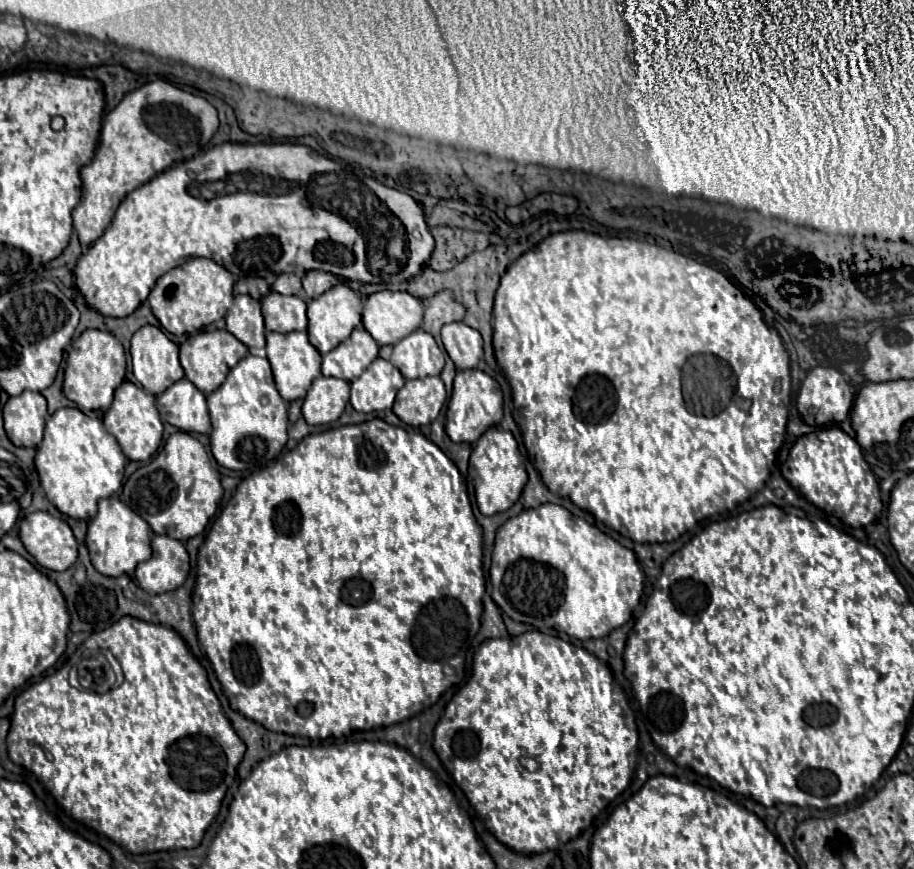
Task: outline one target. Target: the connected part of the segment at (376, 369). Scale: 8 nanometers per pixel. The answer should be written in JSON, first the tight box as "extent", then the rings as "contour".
{"extent":[351,357,403,413],"contour":[[[377,357],[363,375],[351,383],[351,405],[359,413],[391,409],[395,393],[403,387],[403,383],[403,375],[389,361]]]}

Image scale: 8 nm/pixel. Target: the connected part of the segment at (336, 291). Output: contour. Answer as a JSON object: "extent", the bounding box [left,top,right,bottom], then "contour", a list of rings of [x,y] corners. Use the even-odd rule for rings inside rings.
{"extent":[307,283,363,353],"contour":[[[337,283],[335,287],[331,287],[331,291],[325,291],[321,297],[313,299],[307,305],[307,317],[309,317],[309,341],[311,345],[321,353],[329,353],[331,349],[335,349],[341,341],[345,341],[351,331],[355,327],[361,325],[361,311],[363,311],[363,303],[361,297],[345,283]]]}

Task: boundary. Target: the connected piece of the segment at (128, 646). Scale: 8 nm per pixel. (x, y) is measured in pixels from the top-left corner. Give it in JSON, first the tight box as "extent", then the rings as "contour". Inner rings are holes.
{"extent":[7,617,245,853],"contour":[[[123,617],[117,623],[113,623],[111,627],[97,633],[97,637],[101,639],[103,645],[107,645],[107,649],[115,655],[115,659],[119,659],[123,675],[125,675],[123,685],[99,695],[99,693],[81,691],[81,689],[71,687],[69,681],[67,681],[67,673],[53,673],[53,675],[45,677],[43,681],[29,685],[15,699],[15,711],[11,715],[11,729],[9,729],[9,735],[7,735],[9,757],[11,757],[13,763],[23,765],[25,769],[33,771],[35,777],[47,787],[47,791],[55,797],[55,801],[69,815],[73,815],[77,821],[93,827],[95,831],[107,835],[109,839],[113,839],[117,845],[125,847],[131,853],[151,853],[151,851],[199,847],[201,839],[205,835],[205,829],[211,825],[211,821],[215,819],[215,815],[221,807],[221,799],[225,797],[225,791],[227,791],[229,783],[233,783],[233,779],[235,779],[237,765],[239,765],[239,761],[245,753],[245,745],[241,743],[241,739],[233,731],[229,719],[223,715],[221,703],[219,703],[217,695],[213,693],[213,689],[207,681],[205,669],[191,655],[191,651],[187,649],[185,641],[179,637],[177,631],[173,631],[171,627],[139,621],[139,619],[133,619],[133,617]]]}

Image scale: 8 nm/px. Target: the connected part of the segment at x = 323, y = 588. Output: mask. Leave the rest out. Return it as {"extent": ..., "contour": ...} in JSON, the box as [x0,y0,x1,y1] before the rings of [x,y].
{"extent":[193,419,485,739],"contour":[[[373,419],[373,421],[361,423],[361,425],[343,425],[339,429],[313,433],[313,435],[303,437],[295,449],[291,449],[287,455],[273,461],[269,467],[243,479],[239,483],[235,495],[227,503],[227,507],[221,511],[221,515],[211,525],[207,539],[204,539],[203,545],[199,547],[197,583],[195,583],[195,591],[193,591],[193,621],[195,621],[197,635],[199,635],[199,645],[207,653],[207,657],[209,657],[209,661],[217,673],[217,679],[223,685],[223,693],[229,699],[229,705],[235,711],[239,711],[241,715],[245,715],[247,719],[261,723],[269,731],[279,731],[279,733],[287,733],[287,735],[303,735],[309,739],[327,739],[328,737],[341,739],[342,737],[349,737],[355,731],[371,731],[377,727],[393,725],[393,723],[399,723],[403,719],[409,719],[409,717],[425,711],[427,707],[437,703],[437,699],[441,697],[443,691],[447,691],[451,685],[457,685],[463,679],[465,655],[469,649],[469,641],[479,631],[479,619],[481,619],[481,611],[483,611],[482,598],[485,594],[485,579],[482,569],[482,555],[482,531],[475,521],[473,511],[471,511],[465,481],[463,481],[455,463],[421,432],[408,432],[401,427],[385,423],[383,419]]]}

